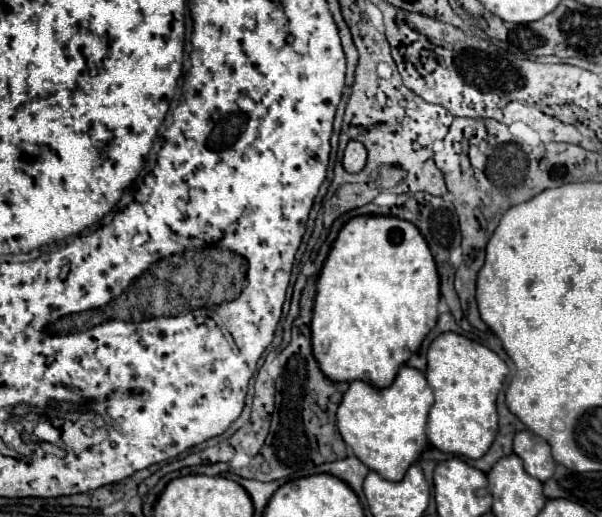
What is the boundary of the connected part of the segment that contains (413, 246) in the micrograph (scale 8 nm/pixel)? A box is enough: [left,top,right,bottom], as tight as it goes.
[313,215,439,387]

